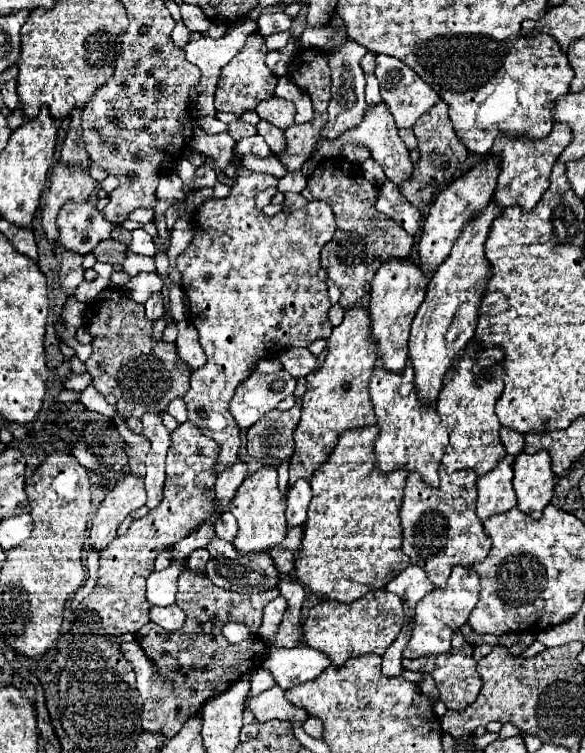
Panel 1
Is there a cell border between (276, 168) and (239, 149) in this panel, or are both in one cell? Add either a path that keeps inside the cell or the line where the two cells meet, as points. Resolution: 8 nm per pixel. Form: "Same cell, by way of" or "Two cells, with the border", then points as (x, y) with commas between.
Two cells, with the border (241, 160), (242, 158), (244, 158), (244, 156), (247, 155), (253, 155), (256, 156), (256, 158), (269, 158), (273, 153)

